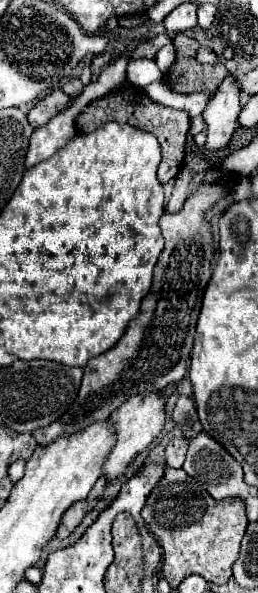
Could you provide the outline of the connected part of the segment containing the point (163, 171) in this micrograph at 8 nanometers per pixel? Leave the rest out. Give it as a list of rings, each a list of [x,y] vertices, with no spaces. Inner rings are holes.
[[[125,87],[121,91],[113,91],[93,103],[89,103],[77,117],[77,129],[79,129],[79,133],[91,133],[107,121],[129,123],[137,129],[145,129],[145,131],[153,133],[163,147],[163,161],[159,165],[159,181],[167,183],[177,177],[177,173],[183,165],[183,159],[185,159],[185,143],[187,143],[187,131],[189,131],[189,115],[185,111],[161,107],[161,105],[153,103],[141,89]]]

